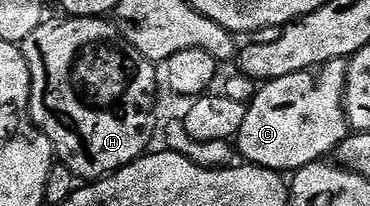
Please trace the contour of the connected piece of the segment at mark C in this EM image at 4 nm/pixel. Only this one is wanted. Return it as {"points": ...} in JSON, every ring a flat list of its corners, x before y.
{"points":[[334,58,313,70,293,72,293,76,272,78,270,82,262,83,256,89,254,100,247,103,245,124,241,124,237,139,238,157,240,154,244,163,264,166,266,170,294,172,334,155,335,149,345,141,349,133,345,105,347,67,348,63,344,59]]}

